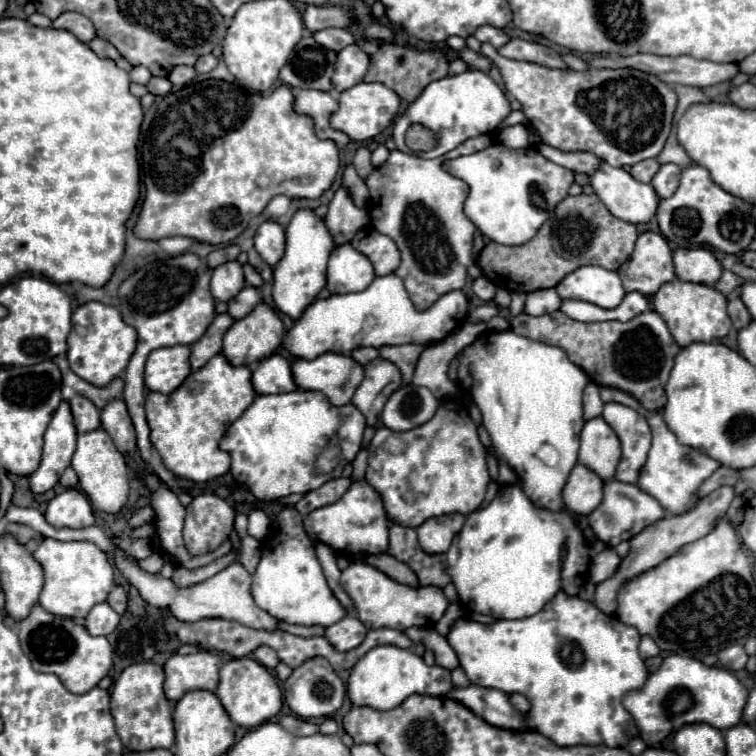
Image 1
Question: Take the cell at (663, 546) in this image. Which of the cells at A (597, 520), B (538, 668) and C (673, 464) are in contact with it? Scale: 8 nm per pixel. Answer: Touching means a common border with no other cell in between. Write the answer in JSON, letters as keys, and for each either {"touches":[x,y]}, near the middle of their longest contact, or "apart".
{"A":{"touches":[648,526]},"B":{"touches":[601,610]},"C":{"touches":[686,511]}}

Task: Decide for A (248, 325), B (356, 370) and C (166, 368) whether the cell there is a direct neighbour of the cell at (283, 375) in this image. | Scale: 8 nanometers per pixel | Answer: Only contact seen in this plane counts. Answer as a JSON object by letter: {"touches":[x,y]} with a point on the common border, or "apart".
{"A":{"touches":[263,358]},"B":{"touches":[293,376]},"C":"apart"}

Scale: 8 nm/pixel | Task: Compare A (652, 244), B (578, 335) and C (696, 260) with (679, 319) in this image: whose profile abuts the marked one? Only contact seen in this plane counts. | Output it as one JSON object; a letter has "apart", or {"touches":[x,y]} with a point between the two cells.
{"A":{"touches":[660,287]},"B":{"touches":[666,326]},"C":{"touches":[694,282]}}

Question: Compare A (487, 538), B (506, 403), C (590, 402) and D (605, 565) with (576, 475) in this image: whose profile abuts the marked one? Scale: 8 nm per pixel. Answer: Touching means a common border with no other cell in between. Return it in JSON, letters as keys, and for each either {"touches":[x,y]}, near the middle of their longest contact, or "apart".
{"A":{"touches":[570,513]},"B":{"touches":[564,486]},"C":"apart","D":"apart"}

